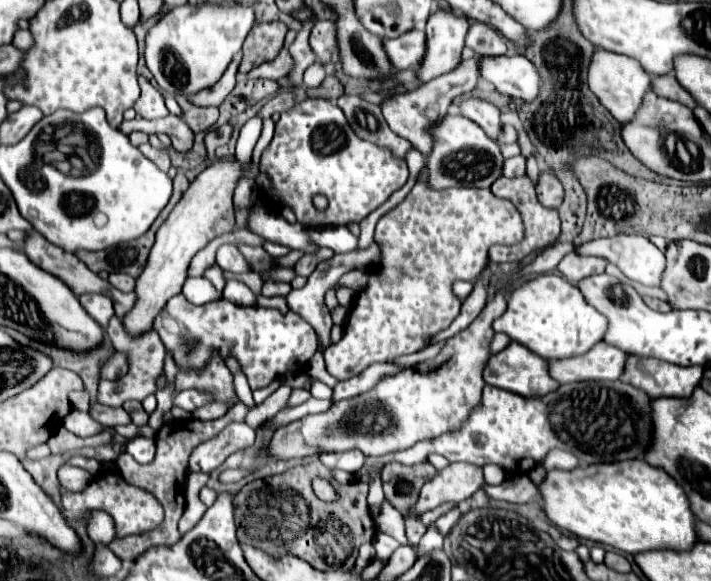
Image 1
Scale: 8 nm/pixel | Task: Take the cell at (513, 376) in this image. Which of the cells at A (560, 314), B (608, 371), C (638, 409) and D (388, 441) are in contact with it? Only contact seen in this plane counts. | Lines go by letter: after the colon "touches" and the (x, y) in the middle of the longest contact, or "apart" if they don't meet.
A: touches (530, 350)
B: touches (551, 375)
C: touches (519, 393)
D: touches (483, 369)

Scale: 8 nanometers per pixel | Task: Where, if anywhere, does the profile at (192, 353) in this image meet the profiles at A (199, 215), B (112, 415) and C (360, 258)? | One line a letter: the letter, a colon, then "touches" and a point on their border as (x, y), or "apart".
A: touches (162, 308)
B: apart
C: touches (310, 325)

